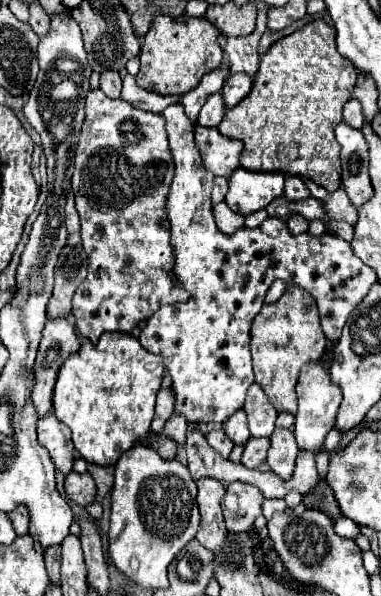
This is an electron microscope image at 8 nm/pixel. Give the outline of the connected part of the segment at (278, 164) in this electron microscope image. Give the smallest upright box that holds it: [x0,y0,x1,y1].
[218,20,358,192]

